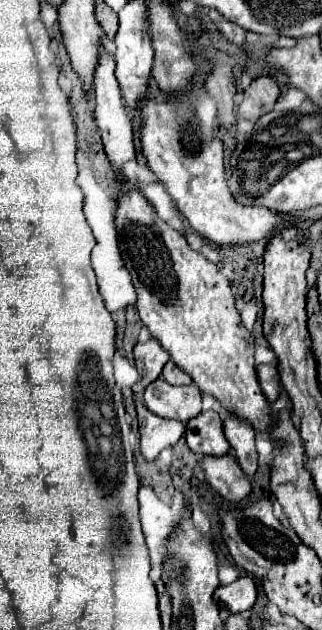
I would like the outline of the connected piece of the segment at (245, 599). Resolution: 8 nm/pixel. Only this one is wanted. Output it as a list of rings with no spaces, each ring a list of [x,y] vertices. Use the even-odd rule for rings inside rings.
[[[241,576],[227,586],[219,586],[215,590],[215,600],[225,606],[231,614],[245,612],[255,604],[257,598],[257,584],[251,576]]]

